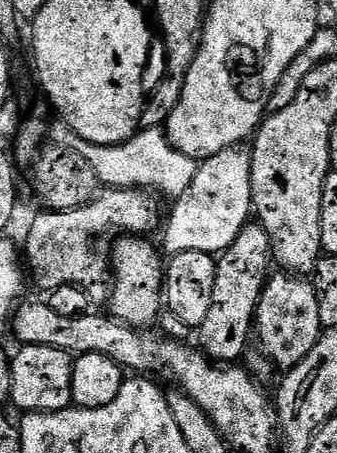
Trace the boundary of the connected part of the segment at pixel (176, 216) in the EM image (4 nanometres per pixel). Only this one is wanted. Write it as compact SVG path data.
M239 144L221 150L199 164L192 185L171 206L173 209L166 223L162 244L167 256L184 252L206 252L215 256L232 245L253 212L252 151L249 144Z

